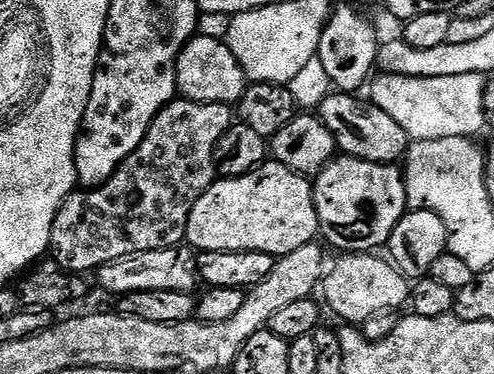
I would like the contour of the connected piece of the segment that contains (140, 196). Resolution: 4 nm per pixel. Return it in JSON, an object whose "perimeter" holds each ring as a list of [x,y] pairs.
{"perimeter":[[[176,100],[170,102],[165,108],[161,108],[161,112],[153,120],[153,124],[149,124],[149,132],[145,136],[145,140],[141,140],[139,147],[117,167],[109,180],[105,180],[99,186],[76,189],[61,204],[61,208],[51,225],[49,254],[50,257],[55,257],[54,265],[64,272],[86,275],[88,273],[87,270],[91,270],[91,272],[98,271],[99,267],[109,264],[113,260],[121,260],[121,256],[129,256],[133,252],[153,252],[161,248],[173,248],[174,246],[184,245],[187,236],[187,225],[189,224],[189,212],[193,212],[193,204],[197,204],[197,200],[201,200],[204,192],[217,180],[215,165],[213,164],[215,145],[221,136],[225,136],[225,132],[232,124],[232,107],[225,104],[201,104],[200,102]]]}

